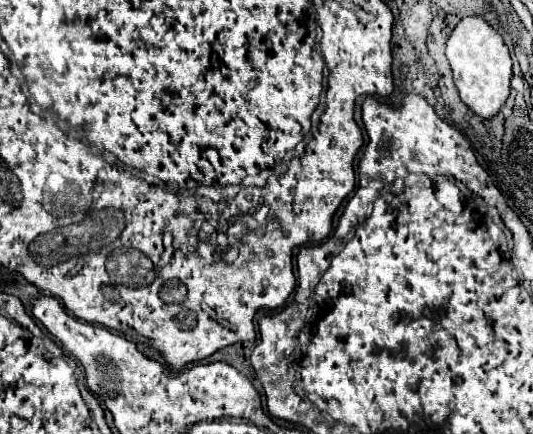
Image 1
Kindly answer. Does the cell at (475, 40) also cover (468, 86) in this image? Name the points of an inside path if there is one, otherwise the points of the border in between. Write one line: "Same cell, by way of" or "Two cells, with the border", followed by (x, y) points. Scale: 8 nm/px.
Same cell, by way of (470, 63)

